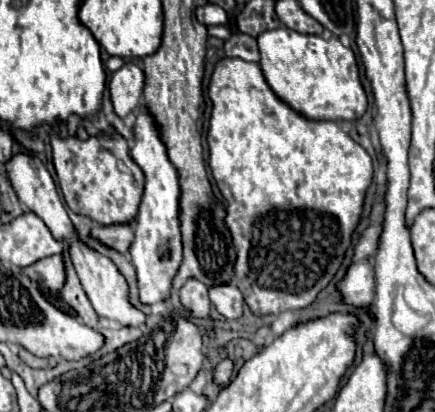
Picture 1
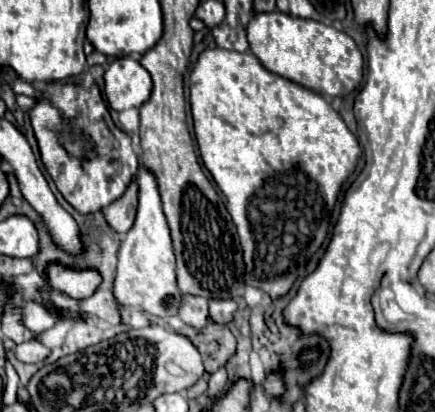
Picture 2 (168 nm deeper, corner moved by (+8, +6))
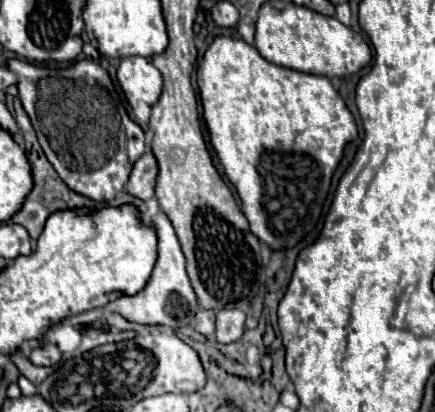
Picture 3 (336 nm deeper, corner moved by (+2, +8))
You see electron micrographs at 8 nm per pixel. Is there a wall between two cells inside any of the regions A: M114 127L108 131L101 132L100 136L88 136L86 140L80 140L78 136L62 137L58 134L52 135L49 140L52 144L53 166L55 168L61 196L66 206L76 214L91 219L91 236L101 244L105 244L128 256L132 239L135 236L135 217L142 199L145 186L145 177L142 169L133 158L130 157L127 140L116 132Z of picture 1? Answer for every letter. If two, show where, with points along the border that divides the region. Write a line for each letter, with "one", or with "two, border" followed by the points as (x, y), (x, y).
A: two, border (133, 220), (106, 224), (94, 220), (91, 221)

